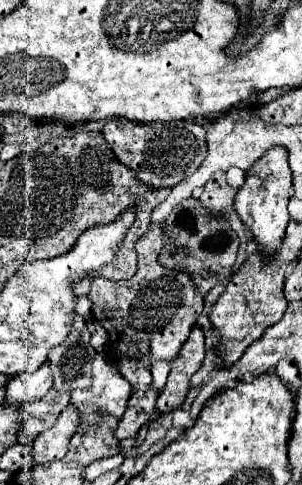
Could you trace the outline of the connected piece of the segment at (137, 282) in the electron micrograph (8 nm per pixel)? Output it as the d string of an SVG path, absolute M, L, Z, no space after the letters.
M165 222L151 224L145 236L137 240L139 264L135 276L129 280L95 278L89 292L93 302L91 312L107 330L113 348L143 364L173 360L189 338L197 316L203 312L203 298L199 296L191 274L173 272L159 264L159 252L167 240Z

